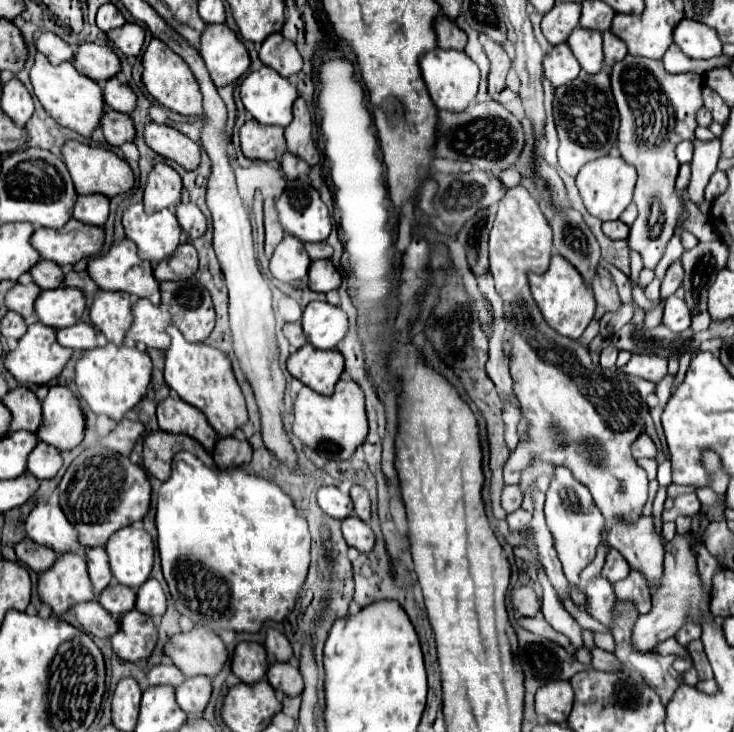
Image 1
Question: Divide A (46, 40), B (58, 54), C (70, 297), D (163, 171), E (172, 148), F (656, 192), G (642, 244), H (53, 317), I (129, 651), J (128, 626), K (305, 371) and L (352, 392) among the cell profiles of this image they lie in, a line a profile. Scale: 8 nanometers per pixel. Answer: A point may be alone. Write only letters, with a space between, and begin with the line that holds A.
A B
C H
D
E
F G
I J
K
L

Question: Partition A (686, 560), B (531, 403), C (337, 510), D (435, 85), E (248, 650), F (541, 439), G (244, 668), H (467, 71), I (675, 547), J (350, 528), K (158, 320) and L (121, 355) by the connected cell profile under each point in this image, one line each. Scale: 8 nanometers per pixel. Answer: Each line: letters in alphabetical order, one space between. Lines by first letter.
A I
B F
C
D H
E G
J
K
L

